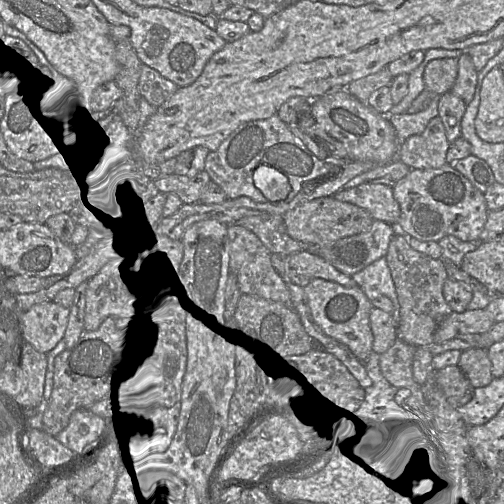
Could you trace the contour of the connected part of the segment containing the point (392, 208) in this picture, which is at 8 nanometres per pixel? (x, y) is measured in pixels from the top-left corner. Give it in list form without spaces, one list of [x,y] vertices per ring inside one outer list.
[[[361,184],[349,189],[338,191],[334,197],[343,202],[354,204],[366,210],[374,220],[395,225],[400,217],[400,206],[393,196],[393,189],[384,184]]]

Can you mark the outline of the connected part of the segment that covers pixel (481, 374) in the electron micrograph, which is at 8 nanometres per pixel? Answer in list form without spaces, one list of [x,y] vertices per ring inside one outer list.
[[[470,348],[462,351],[457,366],[470,380],[474,388],[485,387],[494,379],[487,349]]]

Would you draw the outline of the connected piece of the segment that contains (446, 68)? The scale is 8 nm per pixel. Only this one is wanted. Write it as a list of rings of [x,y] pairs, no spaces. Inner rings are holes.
[[[457,58],[434,59],[427,64],[424,71],[425,88],[441,96],[451,91],[457,74]]]

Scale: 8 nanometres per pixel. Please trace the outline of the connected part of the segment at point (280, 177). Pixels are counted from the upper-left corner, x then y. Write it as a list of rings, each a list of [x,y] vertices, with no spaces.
[[[261,164],[253,172],[255,187],[269,202],[284,201],[291,192],[288,178],[273,167]]]

